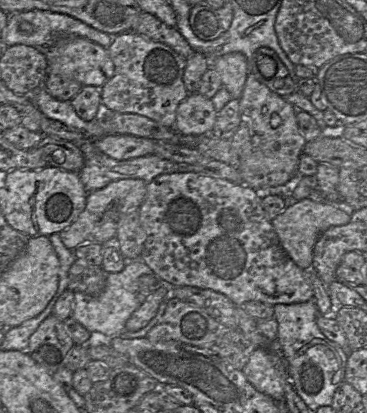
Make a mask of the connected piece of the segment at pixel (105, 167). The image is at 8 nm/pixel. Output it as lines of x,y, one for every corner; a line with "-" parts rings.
94,141
73,143
84,155
84,165
78,175
88,193
104,188
116,180
141,179
150,183
161,174
178,172
179,163
154,154
128,160
116,160
101,152

